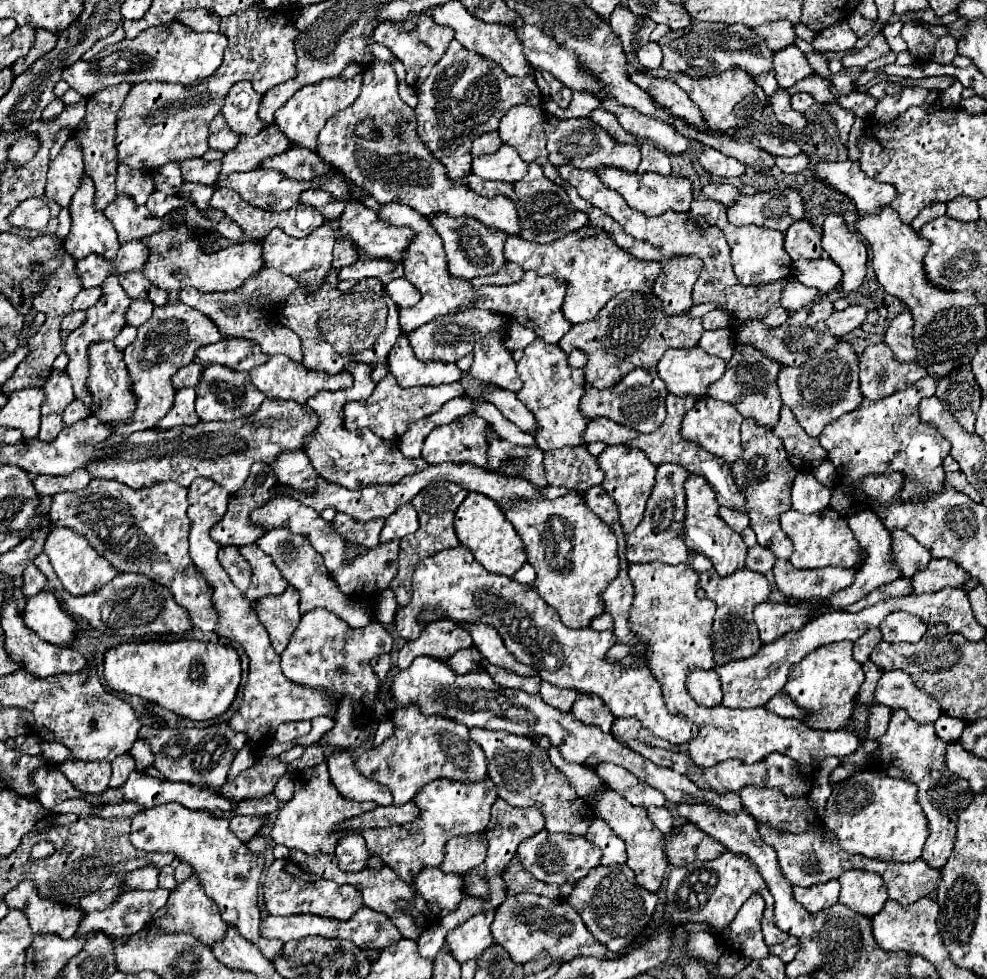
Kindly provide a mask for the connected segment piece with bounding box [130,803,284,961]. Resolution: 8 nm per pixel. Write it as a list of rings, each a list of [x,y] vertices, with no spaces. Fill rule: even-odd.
[[[164,803],[132,815],[130,841],[140,851],[174,853],[182,863],[190,863],[194,877],[200,881],[200,889],[218,905],[224,923],[254,943],[268,961],[282,955],[282,941],[270,941],[260,935],[258,881],[264,859],[248,855],[244,843],[240,843],[240,839],[228,829],[228,819],[216,817],[210,811],[192,811],[180,803]]]

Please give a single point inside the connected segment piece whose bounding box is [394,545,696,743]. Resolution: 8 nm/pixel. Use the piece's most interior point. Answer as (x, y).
(453, 582)

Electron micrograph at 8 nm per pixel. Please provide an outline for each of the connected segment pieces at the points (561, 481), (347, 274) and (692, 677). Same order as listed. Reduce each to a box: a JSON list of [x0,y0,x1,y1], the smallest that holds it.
[[544,445,604,491],[340,259,402,285],[686,669,722,707]]

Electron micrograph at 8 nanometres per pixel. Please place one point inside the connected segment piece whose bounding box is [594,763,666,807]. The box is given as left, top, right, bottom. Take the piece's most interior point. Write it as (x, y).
(639, 793)

